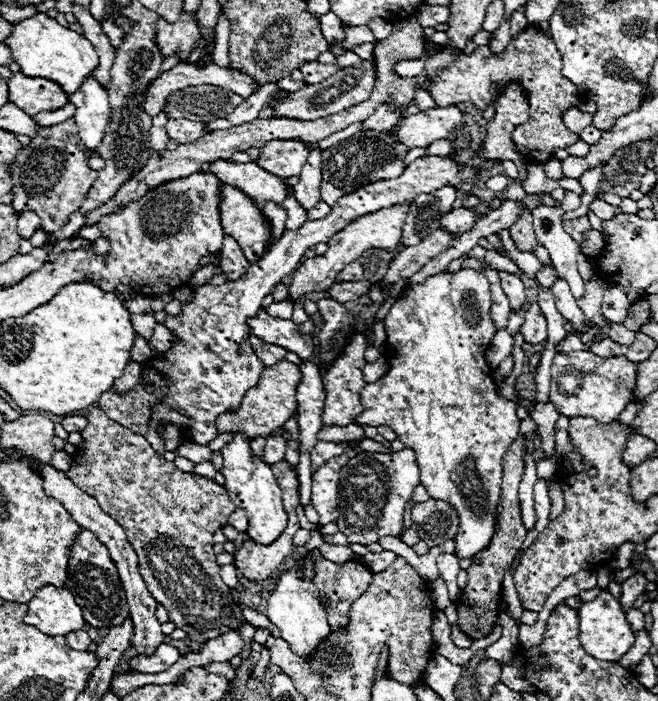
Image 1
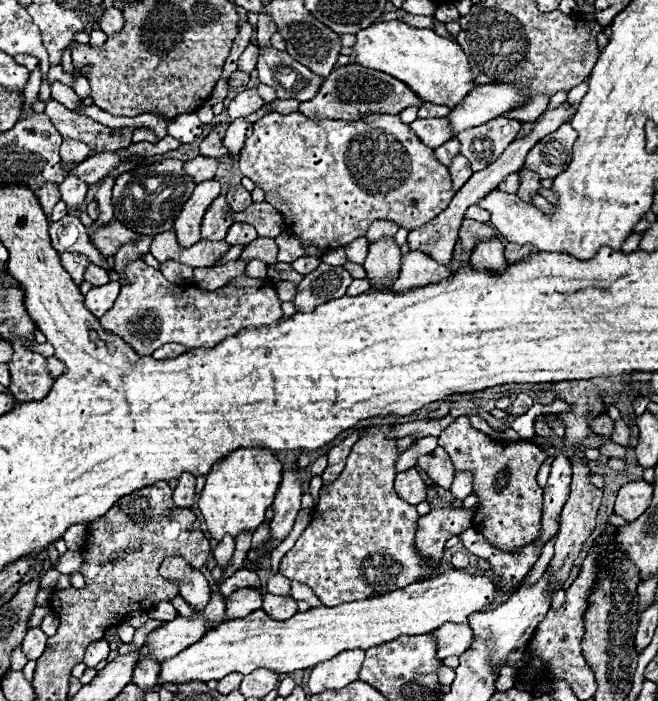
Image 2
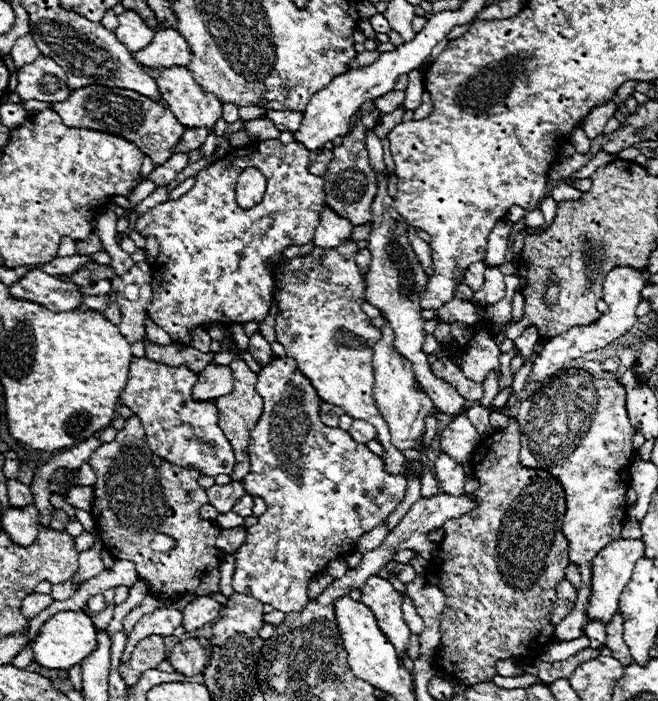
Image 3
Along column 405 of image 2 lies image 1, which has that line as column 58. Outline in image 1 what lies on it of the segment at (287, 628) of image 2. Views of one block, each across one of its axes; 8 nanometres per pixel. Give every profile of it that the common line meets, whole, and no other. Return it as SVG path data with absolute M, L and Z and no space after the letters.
M42 586L28 602L26 624L36 626L48 636L66 636L72 630L86 626L82 608L74 602L74 596L66 588Z

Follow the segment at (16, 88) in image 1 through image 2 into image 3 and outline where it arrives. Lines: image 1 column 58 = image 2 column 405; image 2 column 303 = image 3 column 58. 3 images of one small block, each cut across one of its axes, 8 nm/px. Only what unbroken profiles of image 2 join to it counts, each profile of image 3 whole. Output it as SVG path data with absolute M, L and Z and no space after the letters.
M86 86L80 90L72 90L68 100L58 102L58 104L54 102L52 110L56 110L62 118L62 122L70 128L92 128L92 130L116 134L120 138L134 142L146 156L150 156L154 166L160 166L162 162L166 162L174 154L174 146L184 132L184 126L180 126L176 116L168 110L168 106L162 100L152 100L152 98L142 96L142 94L134 94L134 90L112 90L108 86Z

